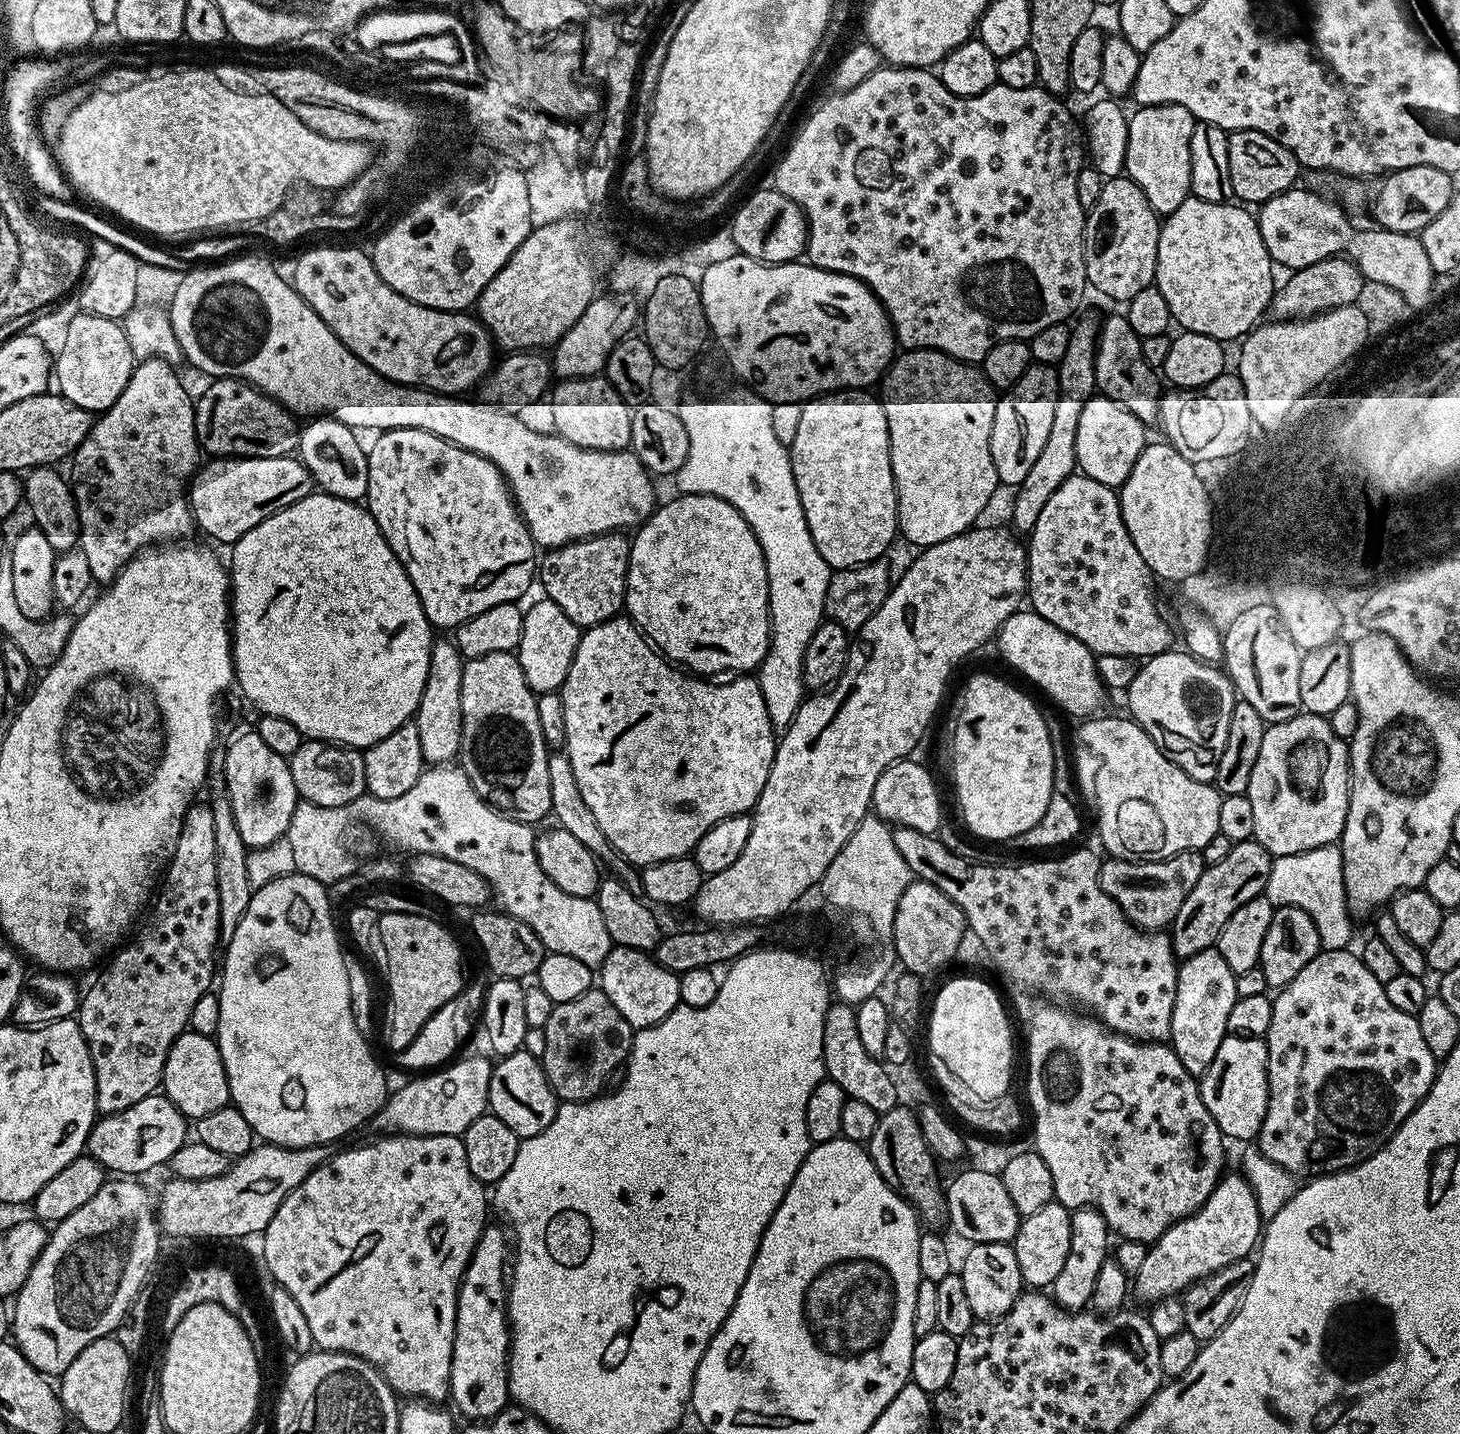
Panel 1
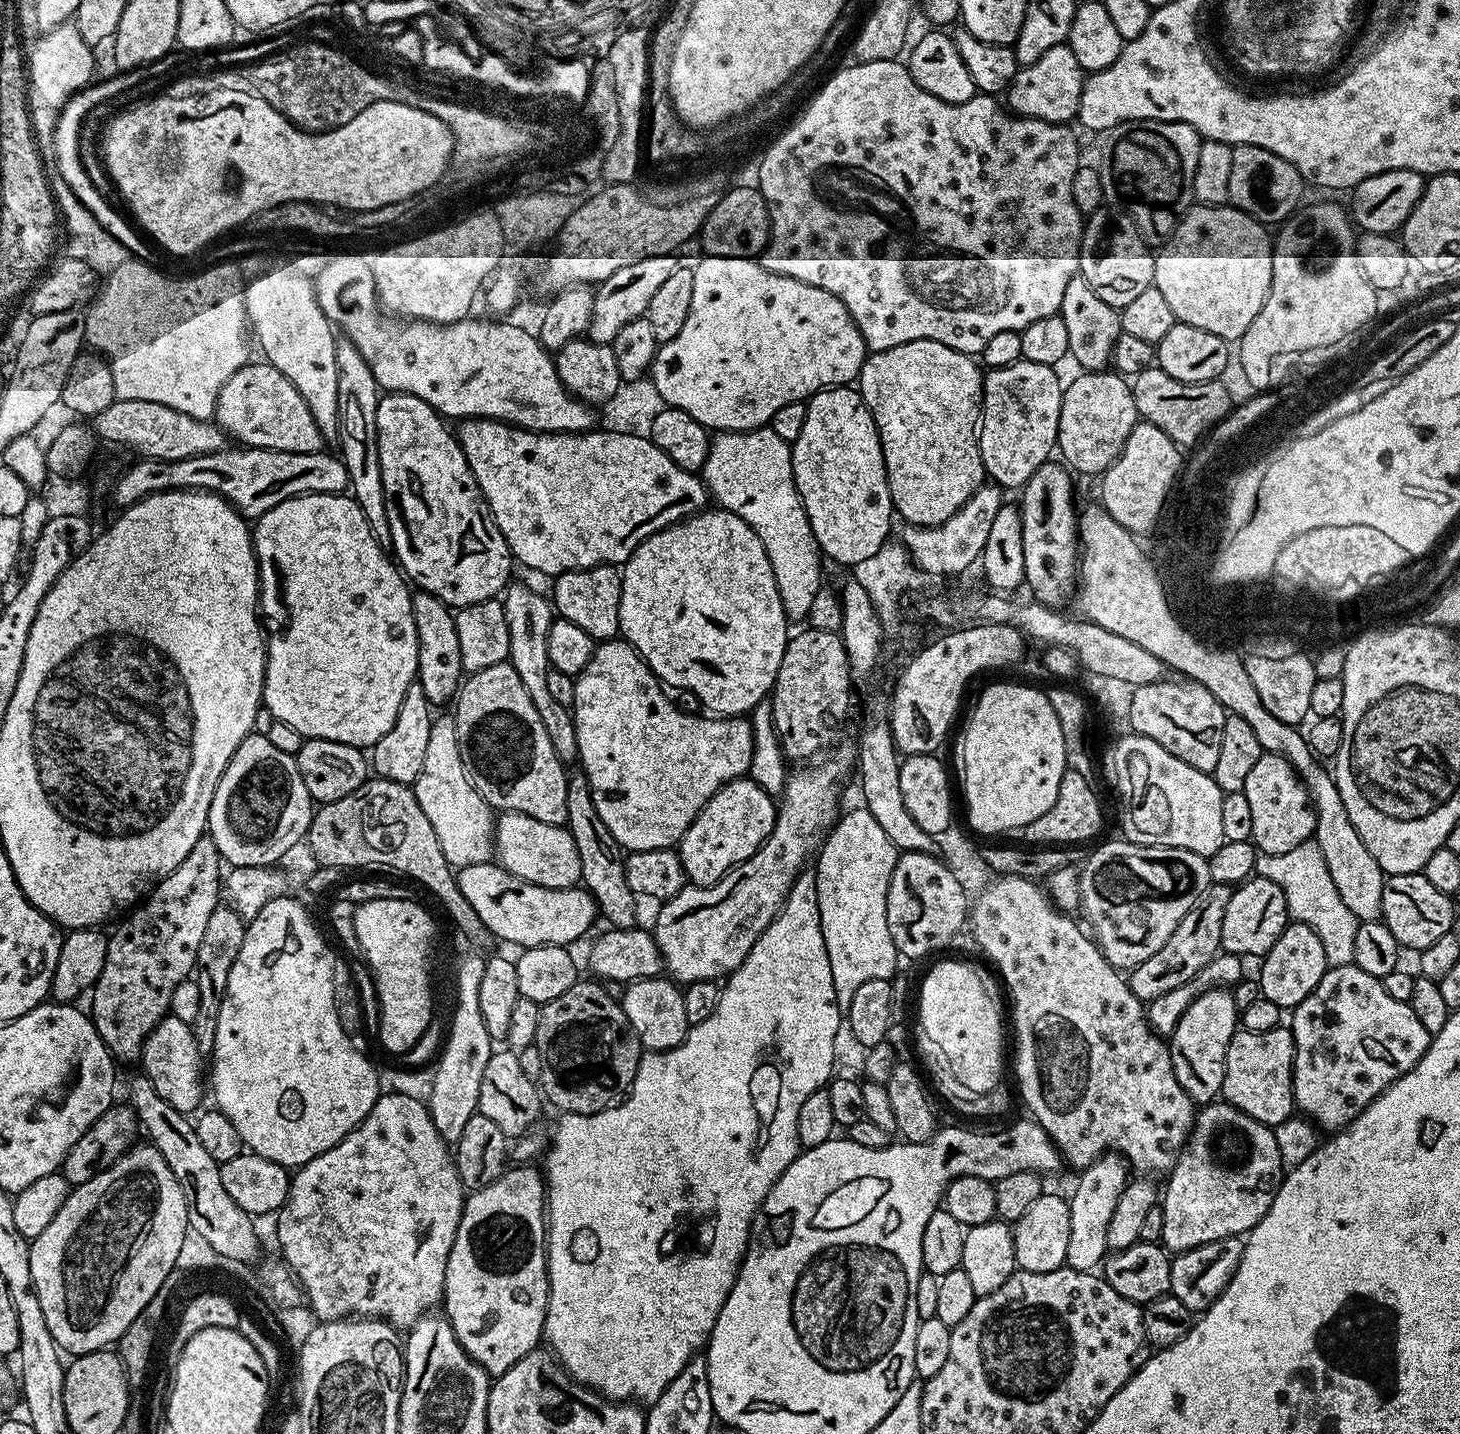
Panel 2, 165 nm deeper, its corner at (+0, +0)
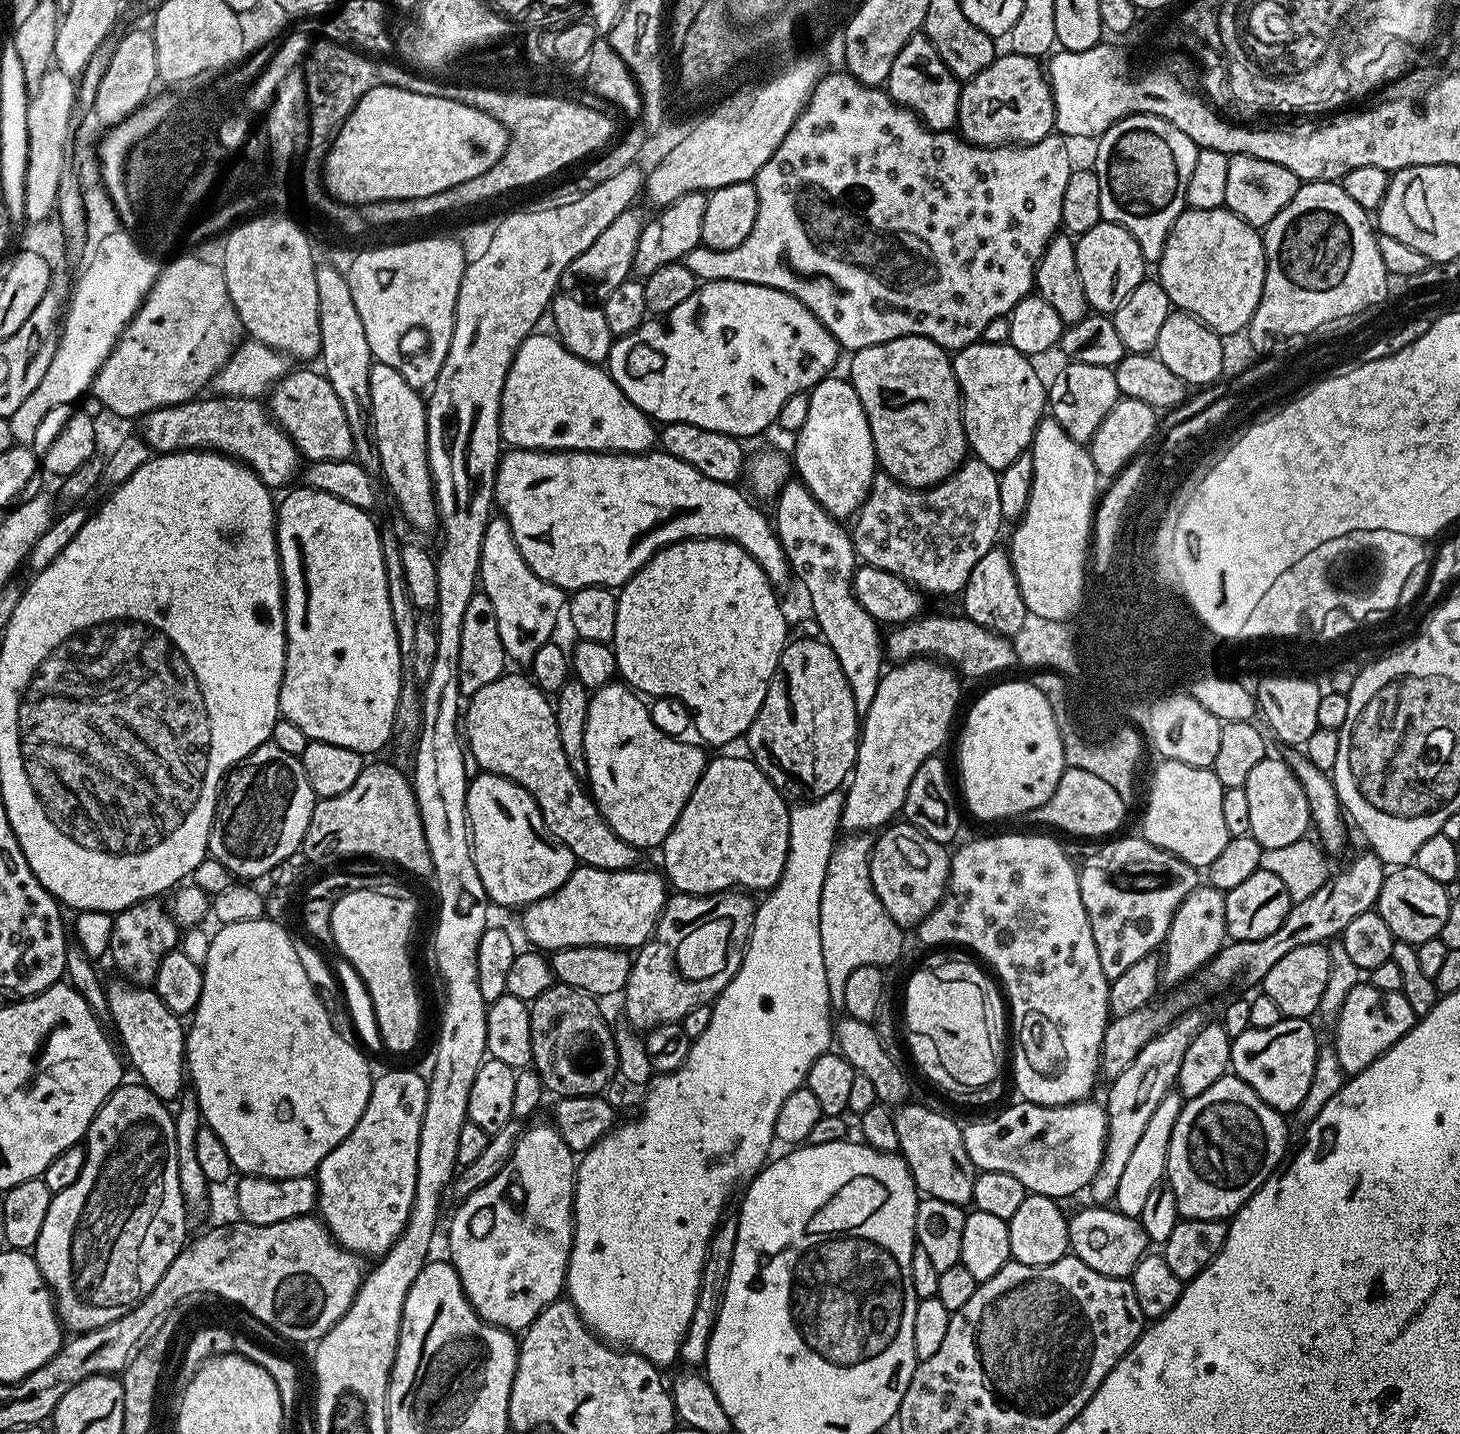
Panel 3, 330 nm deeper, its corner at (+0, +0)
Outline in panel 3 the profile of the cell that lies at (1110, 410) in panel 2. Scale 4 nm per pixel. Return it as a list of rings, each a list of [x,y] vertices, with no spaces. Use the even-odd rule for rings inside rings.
[[[1065,363],[1065,368],[1053,378],[1052,384],[1046,388],[1046,404],[1050,409],[1051,419],[1058,422],[1058,426],[1062,426],[1062,430],[1066,430],[1066,434],[1070,434],[1070,438],[1074,438],[1074,442],[1087,445],[1094,438],[1094,434],[1098,430],[1098,426],[1102,426],[1102,418],[1106,418],[1106,414],[1110,414],[1110,410],[1116,405],[1117,400],[1121,399],[1118,390],[1118,382],[1113,369],[1106,366],[1086,366],[1085,364]]]

